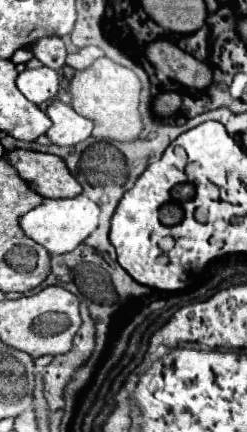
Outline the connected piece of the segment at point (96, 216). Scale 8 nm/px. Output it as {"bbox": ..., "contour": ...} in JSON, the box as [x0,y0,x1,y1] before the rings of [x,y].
{"bbox":[20,194,100,254],"contour":[[[84,194],[74,196],[74,198],[60,198],[60,200],[46,198],[44,204],[40,204],[38,208],[30,210],[26,216],[20,218],[22,230],[32,240],[36,240],[46,250],[50,250],[50,254],[72,252],[98,228],[98,222],[100,222],[100,206],[88,200]]]}

